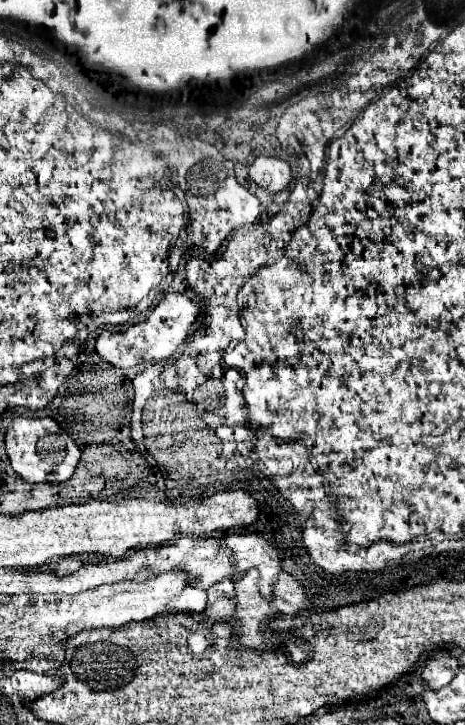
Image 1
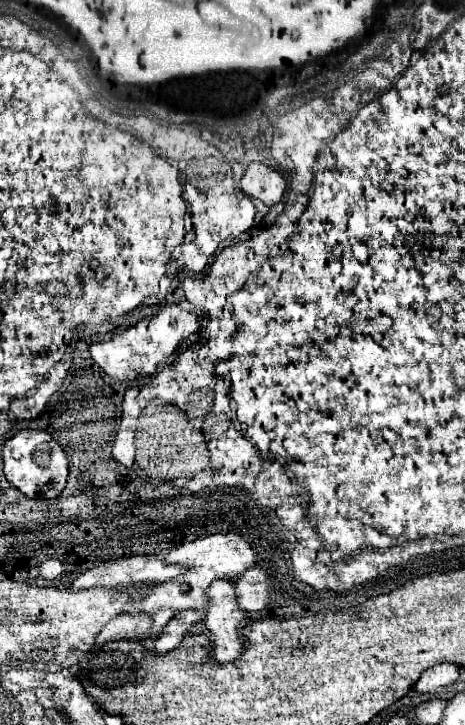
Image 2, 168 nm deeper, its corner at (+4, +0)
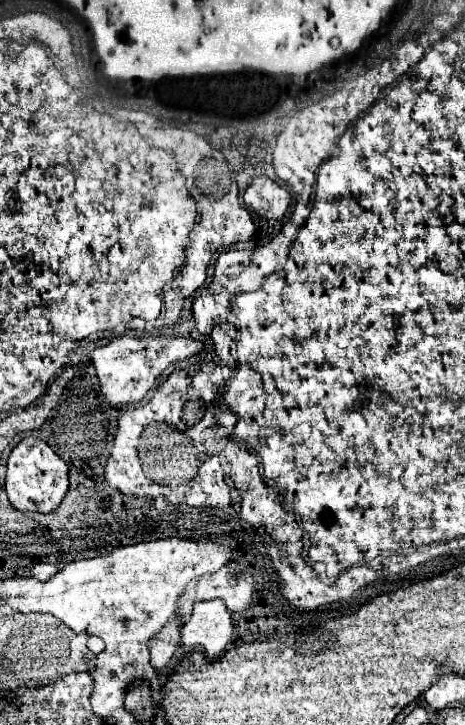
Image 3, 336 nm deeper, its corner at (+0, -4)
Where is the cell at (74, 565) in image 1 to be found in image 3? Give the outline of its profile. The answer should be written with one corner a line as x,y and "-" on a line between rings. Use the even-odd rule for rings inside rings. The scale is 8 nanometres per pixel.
36,564
32,568
32,576
38,578
38,580
48,580
52,574
56,574
58,568
54,564

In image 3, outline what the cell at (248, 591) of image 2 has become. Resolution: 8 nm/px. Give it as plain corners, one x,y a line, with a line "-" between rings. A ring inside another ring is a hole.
232,562
224,566
224,570
218,570
216,574
202,576
188,584
188,590
182,596
180,610
176,614
180,620
180,626
184,626
189,620
193,605
200,600
212,600
222,598
232,612
244,612
250,608
254,598
254,578
252,574
240,566
238,562
-
242,590
244,596
242,596
-
244,606
244,608
242,608

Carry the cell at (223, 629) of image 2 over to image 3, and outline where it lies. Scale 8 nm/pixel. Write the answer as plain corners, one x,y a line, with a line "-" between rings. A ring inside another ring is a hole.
222,600
196,602
196,606
192,610
192,616
182,626
180,634
182,634
182,646
186,648
186,652
202,650
210,658
220,658
226,652
226,648
228,648
226,644
232,642
232,634
234,634
234,618
232,618
232,612
224,606

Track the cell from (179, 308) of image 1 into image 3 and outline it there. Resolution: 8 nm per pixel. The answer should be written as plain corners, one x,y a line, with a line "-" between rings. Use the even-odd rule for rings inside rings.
122,336
112,340
110,344
96,348
92,354
92,362
96,364
96,374
100,380
100,390
110,404
128,404
142,400
148,390
154,388
158,376
172,364
186,360
188,356
202,350
202,342
190,336
146,336
146,338
130,338

